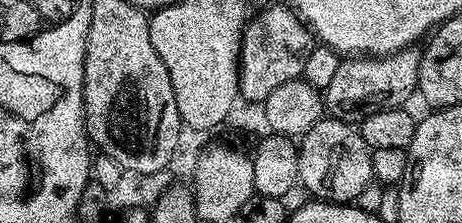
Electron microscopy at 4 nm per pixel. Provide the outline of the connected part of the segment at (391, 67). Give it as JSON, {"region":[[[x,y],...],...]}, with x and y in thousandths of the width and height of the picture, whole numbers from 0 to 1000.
{"region":[[[896,220],[859,229],[855,247],[742,260],[719,368],[701,395],[701,480],[712,529],[775,561],[788,529],[786,507],[870,480],[877,444],[887,422],[894,430],[905,386],[907,260],[907,233]]]}

